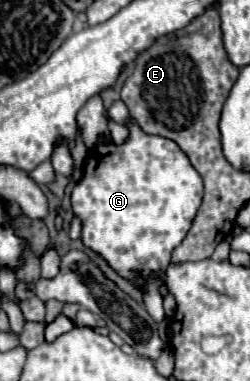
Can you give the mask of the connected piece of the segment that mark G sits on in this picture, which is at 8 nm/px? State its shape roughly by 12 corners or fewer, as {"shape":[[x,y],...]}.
{"shape":[[121,100],[123,144],[91,150],[71,192],[81,240],[119,276],[159,288],[203,180]]}

